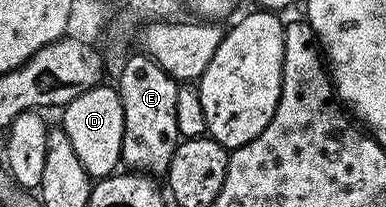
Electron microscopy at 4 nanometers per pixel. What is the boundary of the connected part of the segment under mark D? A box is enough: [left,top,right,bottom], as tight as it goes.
[62,83,124,179]

